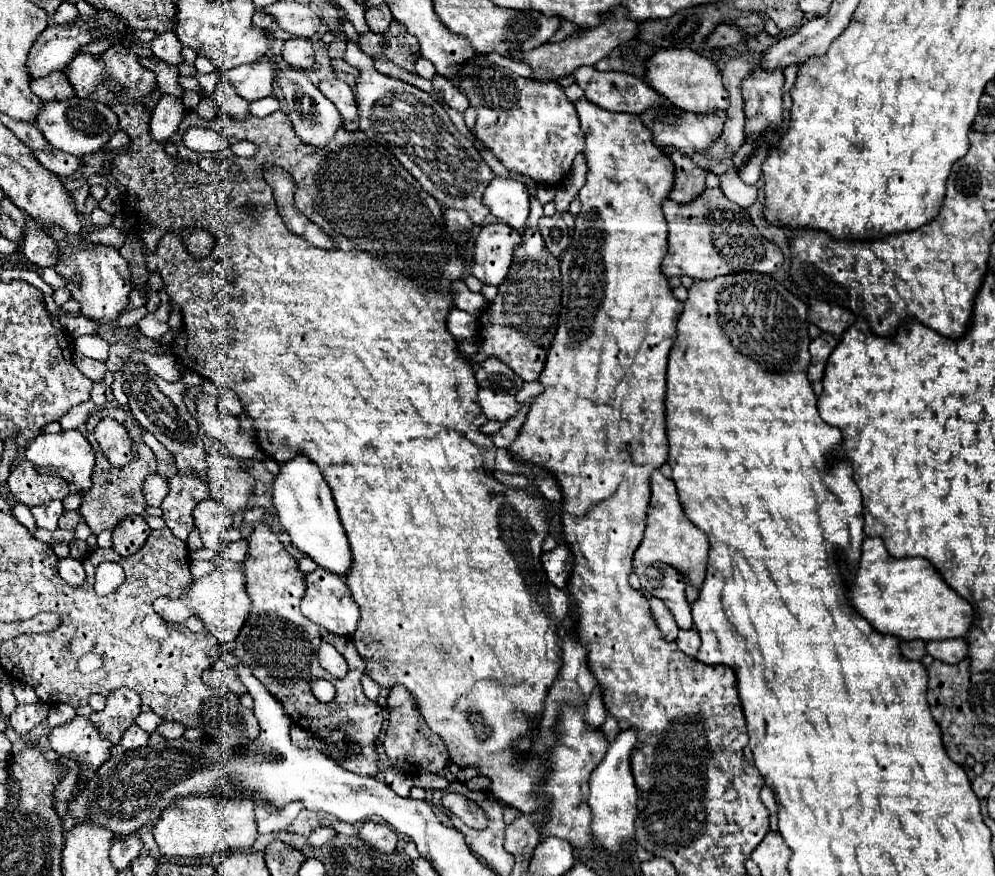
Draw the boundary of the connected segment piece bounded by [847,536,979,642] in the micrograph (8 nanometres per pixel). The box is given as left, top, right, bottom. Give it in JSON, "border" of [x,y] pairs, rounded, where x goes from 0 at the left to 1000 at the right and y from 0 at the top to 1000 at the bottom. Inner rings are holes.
{"border":[[[869,614],[863,653],[851,658],[855,671],[855,689],[869,703],[879,719],[899,724],[908,731],[948,731],[970,728],[984,701],[968,680],[964,680],[940,651],[932,637],[899,637],[891,630],[887,616]]]}

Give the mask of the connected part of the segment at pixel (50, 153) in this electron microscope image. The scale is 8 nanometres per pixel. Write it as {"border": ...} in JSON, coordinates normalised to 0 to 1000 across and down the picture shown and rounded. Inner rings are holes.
{"border":[[[55,169],[37,171],[33,176],[47,194],[51,194],[57,201],[71,201],[83,189],[81,180],[77,180],[73,176],[67,176],[67,174],[61,174],[61,171],[55,171]]]}

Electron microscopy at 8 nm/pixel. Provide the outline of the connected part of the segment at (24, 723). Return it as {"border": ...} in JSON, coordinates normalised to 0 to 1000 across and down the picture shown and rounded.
{"border":[[[35,801],[29,806],[17,806],[17,811],[9,817],[9,826],[13,829],[13,833],[17,838],[27,838],[31,836],[35,829],[39,829],[39,824],[43,824],[47,820],[49,806],[45,801]]]}

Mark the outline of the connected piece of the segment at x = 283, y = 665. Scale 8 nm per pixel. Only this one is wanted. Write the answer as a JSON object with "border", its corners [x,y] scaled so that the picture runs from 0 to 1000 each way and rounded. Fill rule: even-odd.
{"border":[[[258,598],[248,616],[250,628],[246,639],[246,658],[248,678],[254,692],[244,719],[236,731],[234,747],[246,760],[250,760],[256,774],[260,774],[260,779],[284,804],[294,826],[303,829],[329,849],[329,863],[337,872],[365,886],[379,886],[383,877],[379,842],[385,829],[385,813],[383,806],[371,799],[365,790],[365,749],[359,744],[353,728],[333,724],[303,701],[301,687],[303,676],[307,676],[307,655],[301,651],[298,639],[286,628],[278,612],[266,598]],[[323,733],[335,735],[349,751],[351,769],[347,774],[339,776],[323,763],[319,749]],[[313,774],[331,776],[339,788],[337,797],[333,801],[321,801],[313,790]]]}

